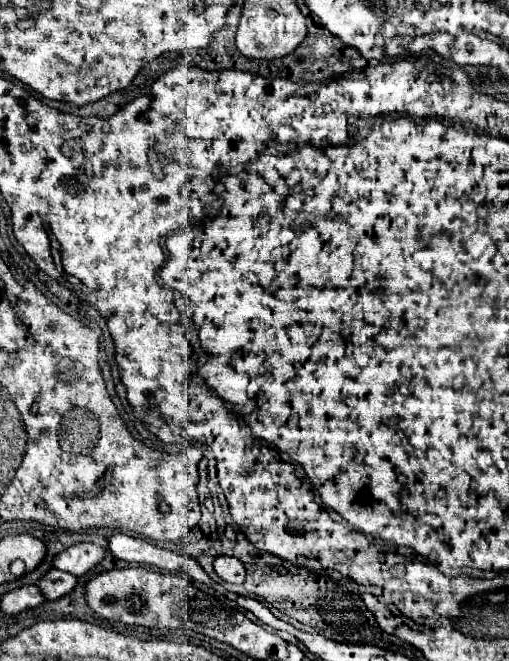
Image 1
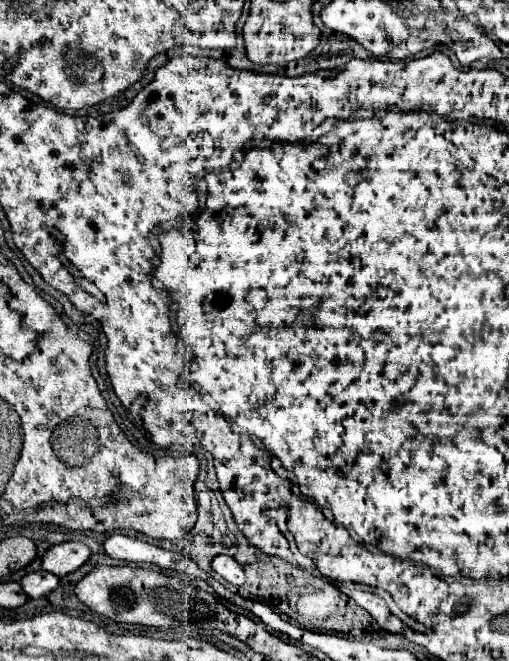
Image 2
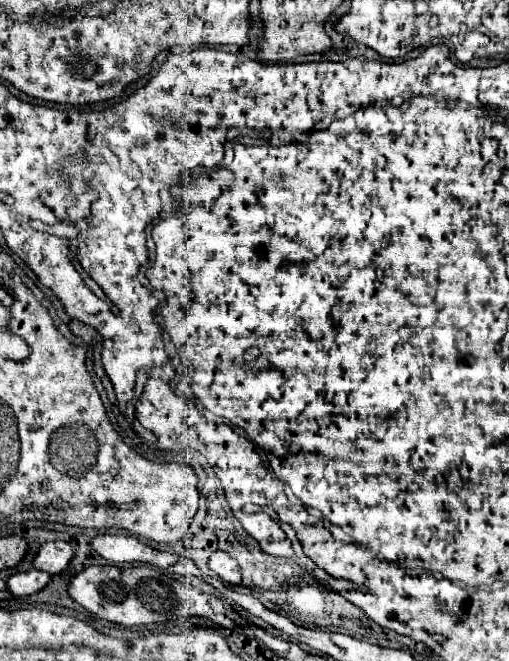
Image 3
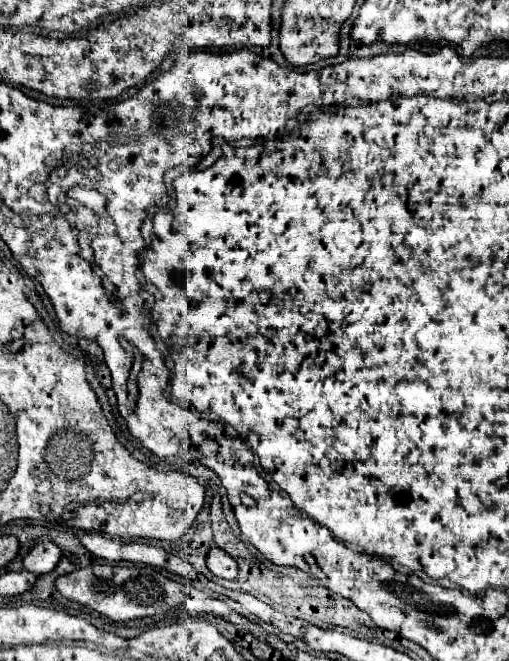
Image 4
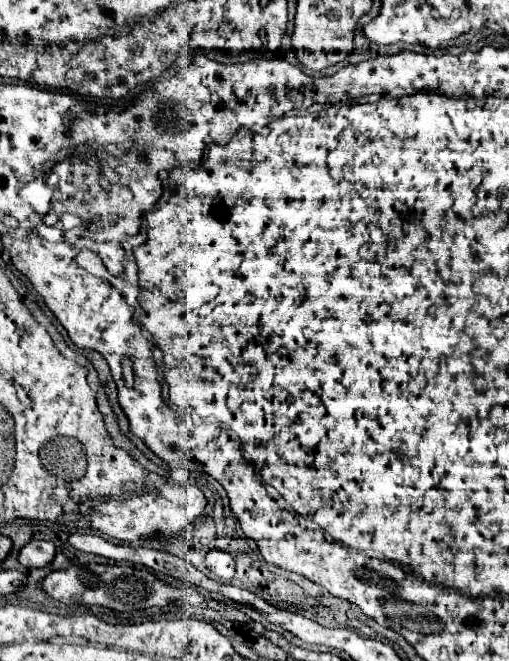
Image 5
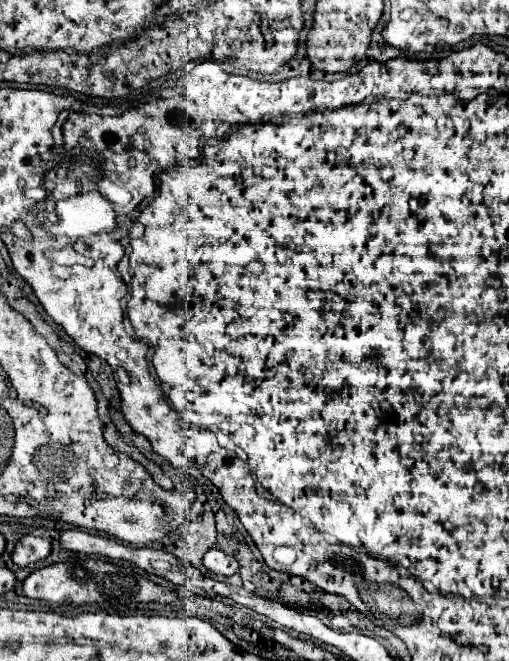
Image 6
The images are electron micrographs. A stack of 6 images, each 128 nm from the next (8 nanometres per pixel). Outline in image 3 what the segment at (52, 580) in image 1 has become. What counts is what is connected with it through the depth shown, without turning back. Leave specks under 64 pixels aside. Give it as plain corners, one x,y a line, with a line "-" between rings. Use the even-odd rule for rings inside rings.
28,570
28,572
18,572
6,580
6,586
10,594
14,596
30,596
38,590
42,590
50,582
50,576
40,570

